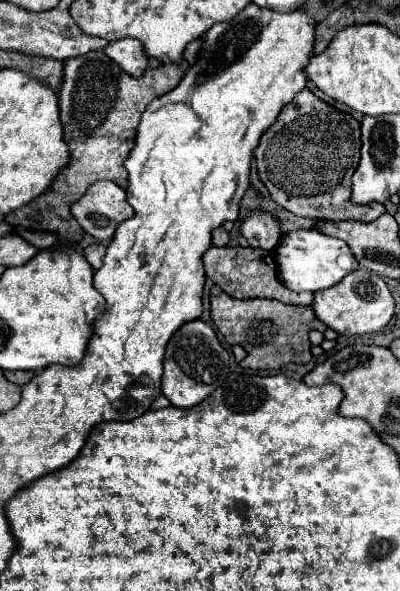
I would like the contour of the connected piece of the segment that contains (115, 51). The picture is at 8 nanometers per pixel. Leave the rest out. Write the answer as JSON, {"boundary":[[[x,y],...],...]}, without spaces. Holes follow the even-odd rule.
{"boundary":[[[137,39],[113,41],[105,47],[105,53],[115,63],[119,63],[125,69],[125,73],[129,73],[131,77],[141,77],[149,65],[149,57],[145,55],[145,51],[141,57],[141,41],[137,41]],[[141,67],[143,67],[143,73],[141,73]]]}

